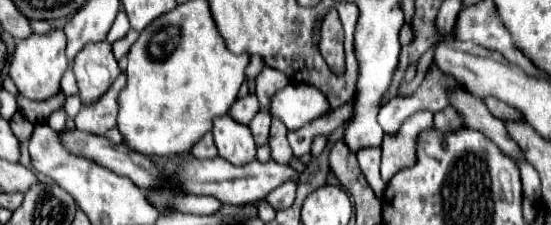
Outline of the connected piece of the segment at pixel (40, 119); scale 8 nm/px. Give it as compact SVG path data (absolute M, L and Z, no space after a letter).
M60 91L56 93L54 97L50 97L48 101L30 101L22 95L18 95L18 111L30 121L30 123L44 123L48 121L48 117L62 109L64 107L64 101L66 101L66 95Z

